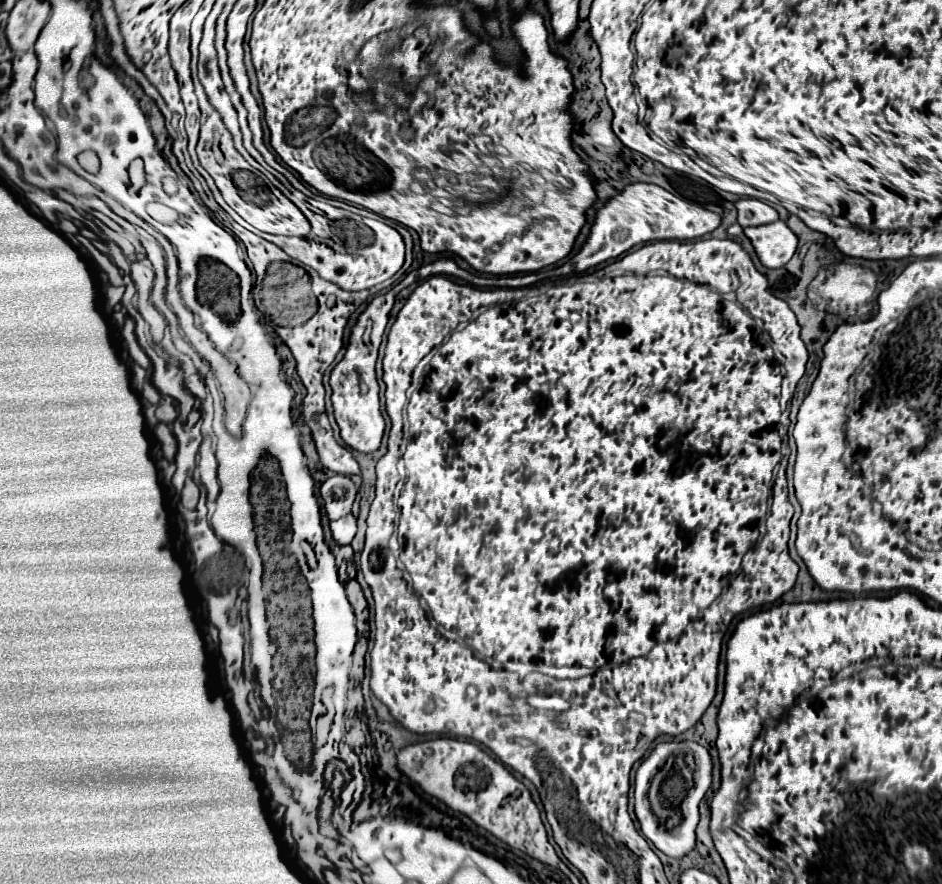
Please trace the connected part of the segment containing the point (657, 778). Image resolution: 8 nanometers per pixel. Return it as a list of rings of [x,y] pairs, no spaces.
[[[693,741],[656,745],[650,757],[646,757],[636,771],[634,813],[640,831],[668,857],[682,859],[696,843],[694,829],[698,825],[698,803],[710,787],[710,771],[709,752]]]

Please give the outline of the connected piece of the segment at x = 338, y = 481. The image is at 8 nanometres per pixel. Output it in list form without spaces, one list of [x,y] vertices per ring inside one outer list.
[[[332,475],[320,487],[320,497],[324,501],[324,511],[330,521],[348,515],[358,489],[346,475]]]

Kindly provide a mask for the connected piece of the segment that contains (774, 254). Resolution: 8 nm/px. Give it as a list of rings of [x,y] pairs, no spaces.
[[[774,221],[770,225],[756,225],[744,229],[746,237],[754,245],[764,267],[778,269],[790,261],[796,251],[798,239],[784,221]]]

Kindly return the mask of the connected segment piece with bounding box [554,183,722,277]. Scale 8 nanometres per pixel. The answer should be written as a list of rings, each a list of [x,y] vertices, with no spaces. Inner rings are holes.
[[[630,183],[622,193],[612,197],[596,215],[592,233],[584,243],[582,251],[574,255],[574,259],[558,269],[554,269],[554,277],[568,275],[568,273],[582,273],[588,267],[600,265],[608,259],[622,255],[624,251],[632,249],[634,245],[648,243],[648,241],[662,241],[662,239],[698,239],[706,233],[712,233],[722,223],[722,217],[714,211],[708,211],[688,199],[676,197],[666,189],[650,183]]]

